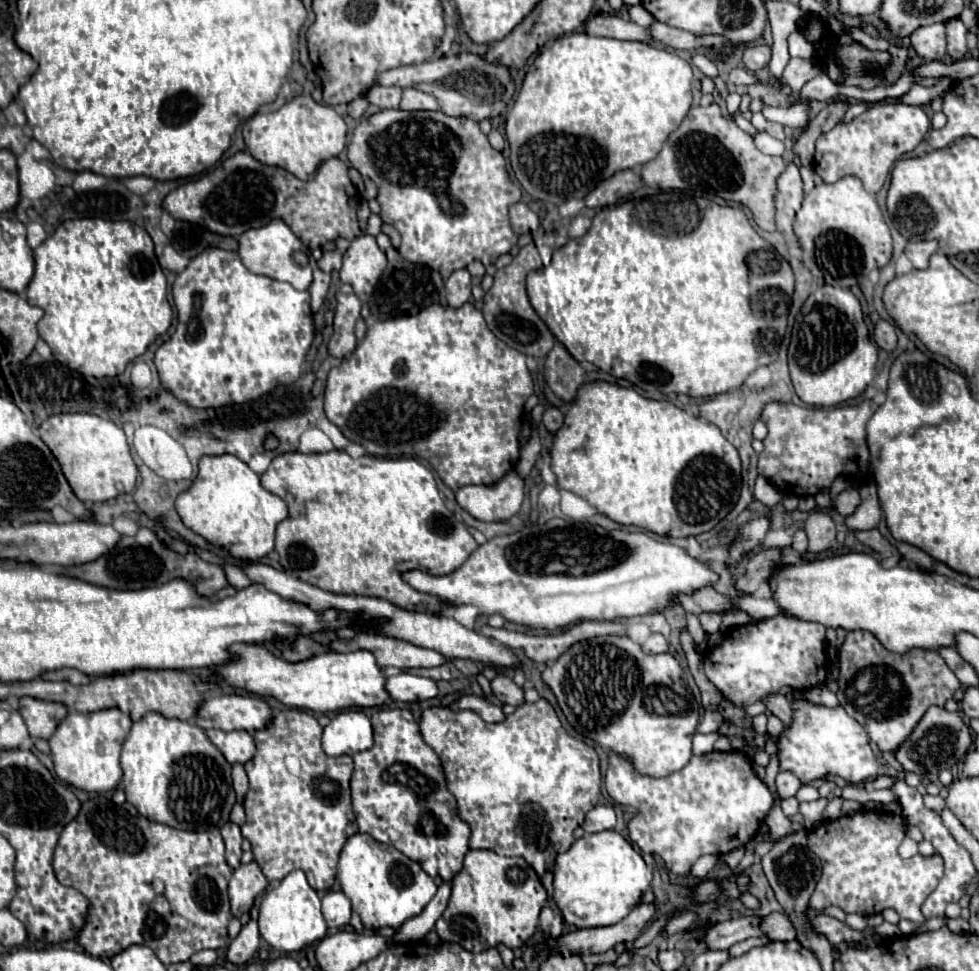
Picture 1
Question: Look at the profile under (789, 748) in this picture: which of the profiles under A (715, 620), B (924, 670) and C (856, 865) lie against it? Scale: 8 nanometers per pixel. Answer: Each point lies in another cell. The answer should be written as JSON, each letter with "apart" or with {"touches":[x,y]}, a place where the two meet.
{"A":"apart","B":{"touches":[856,720]},"C":"apart"}

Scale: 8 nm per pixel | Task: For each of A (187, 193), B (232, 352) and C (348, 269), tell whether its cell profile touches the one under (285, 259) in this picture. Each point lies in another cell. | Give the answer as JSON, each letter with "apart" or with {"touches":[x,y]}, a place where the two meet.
{"A":{"touches":[287,225]},"B":{"touches":[267,275]},"C":"apart"}

